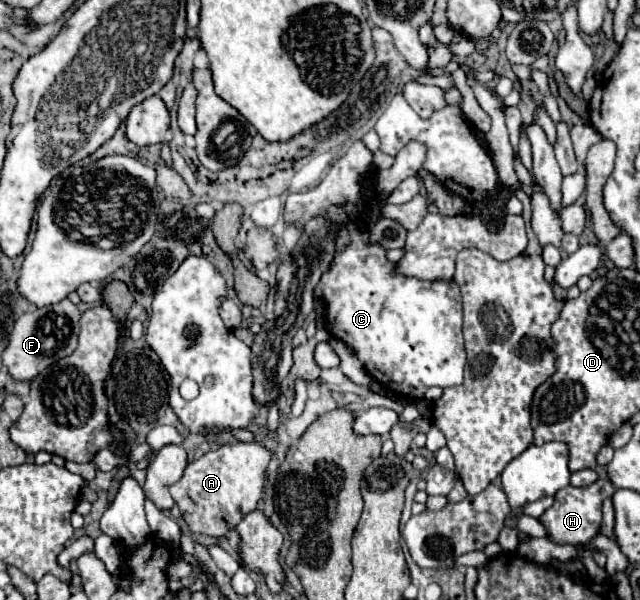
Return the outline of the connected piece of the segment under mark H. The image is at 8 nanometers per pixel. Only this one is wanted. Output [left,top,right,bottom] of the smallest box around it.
[539,479,615,543]

